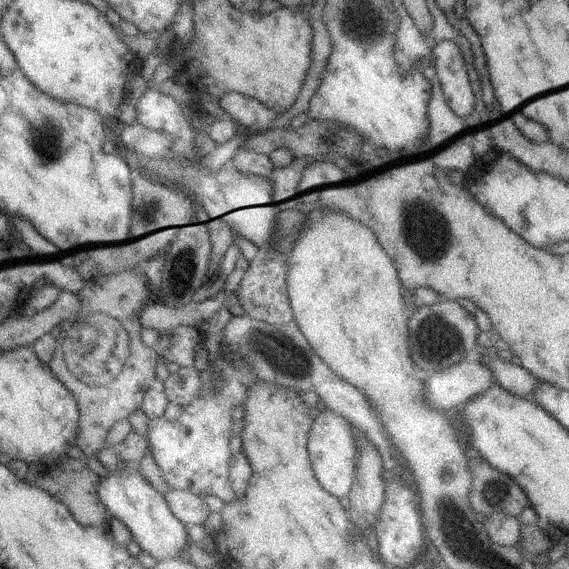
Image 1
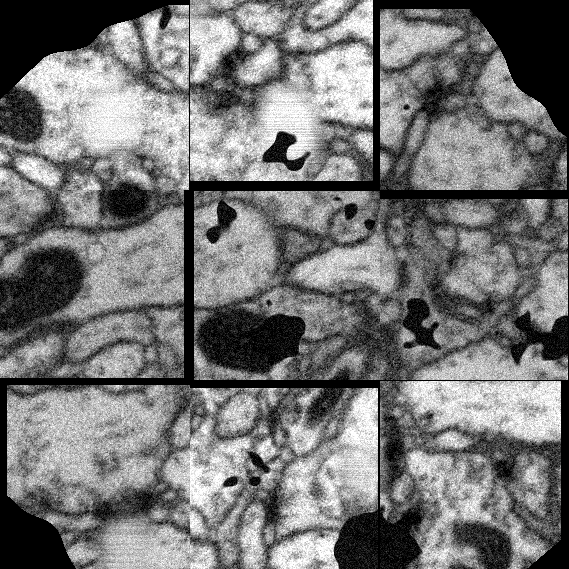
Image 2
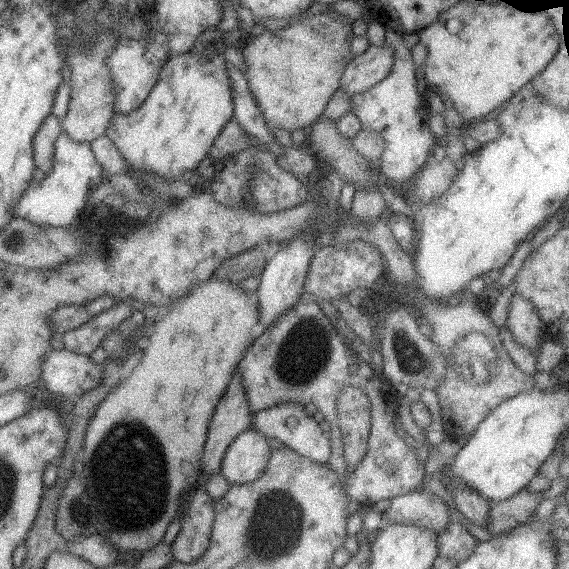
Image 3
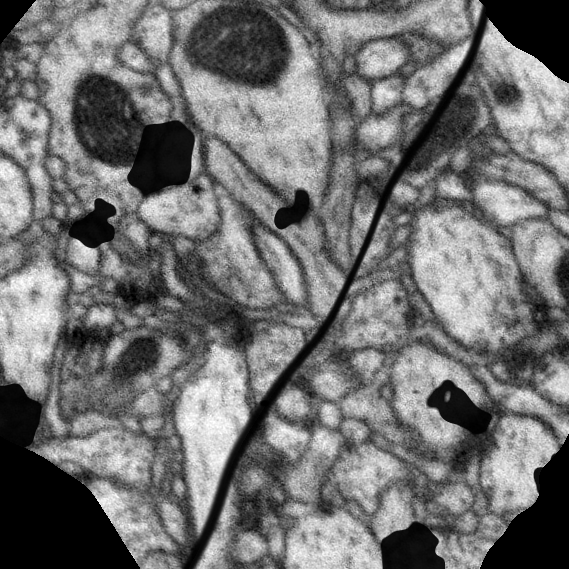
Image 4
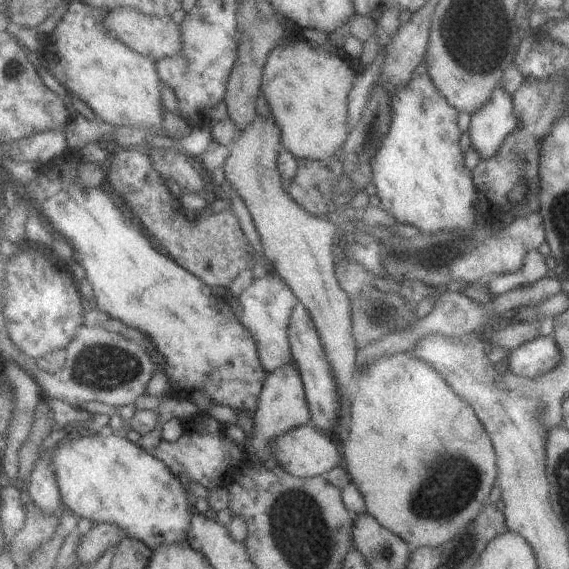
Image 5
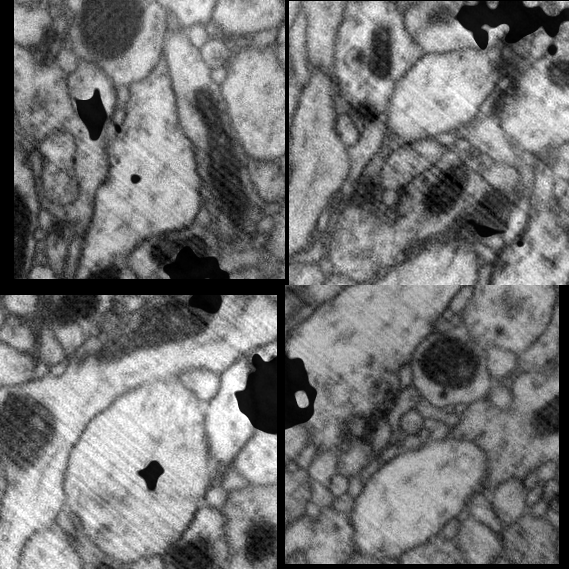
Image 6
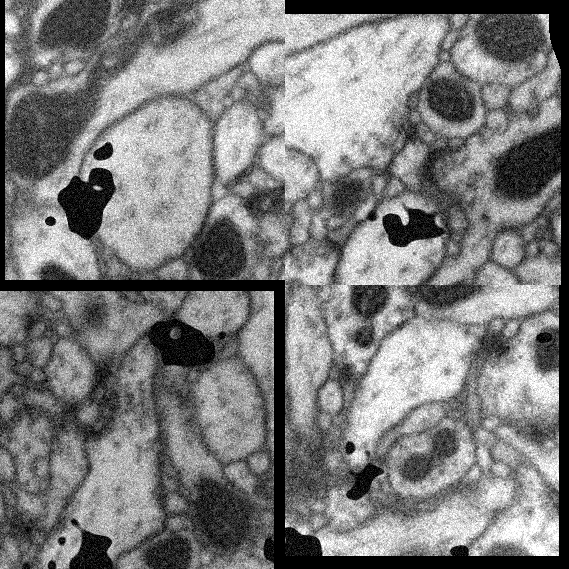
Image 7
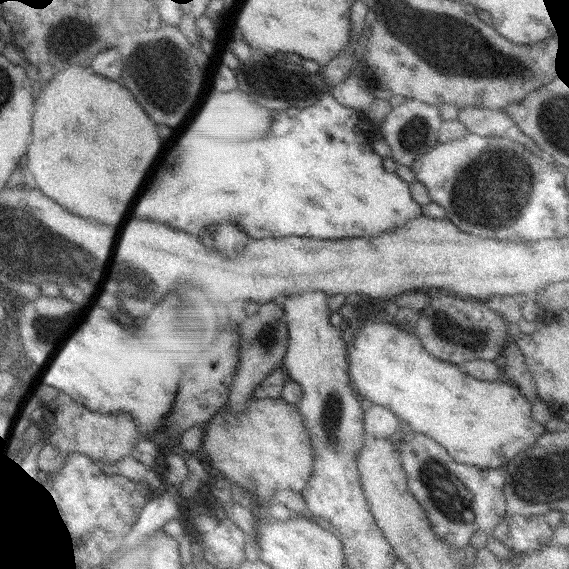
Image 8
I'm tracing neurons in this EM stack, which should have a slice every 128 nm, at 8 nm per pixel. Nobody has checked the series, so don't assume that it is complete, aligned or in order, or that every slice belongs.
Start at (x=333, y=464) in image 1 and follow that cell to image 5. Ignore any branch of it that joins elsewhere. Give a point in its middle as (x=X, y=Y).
(x=303, y=452)

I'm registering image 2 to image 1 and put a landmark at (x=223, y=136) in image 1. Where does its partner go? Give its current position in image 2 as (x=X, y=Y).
(x=441, y=241)

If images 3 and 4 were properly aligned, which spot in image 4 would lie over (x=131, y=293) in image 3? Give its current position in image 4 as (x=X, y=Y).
(x=384, y=165)

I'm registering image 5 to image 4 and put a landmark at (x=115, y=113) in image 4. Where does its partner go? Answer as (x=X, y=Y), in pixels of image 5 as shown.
(x=311, y=531)

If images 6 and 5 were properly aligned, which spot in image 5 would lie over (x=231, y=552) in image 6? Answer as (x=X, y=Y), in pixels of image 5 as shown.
(x=329, y=542)

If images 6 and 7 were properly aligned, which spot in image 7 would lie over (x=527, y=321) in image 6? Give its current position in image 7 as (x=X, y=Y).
(x=529, y=55)

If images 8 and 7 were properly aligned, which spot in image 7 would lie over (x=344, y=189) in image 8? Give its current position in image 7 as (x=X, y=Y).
(x=370, y=77)

